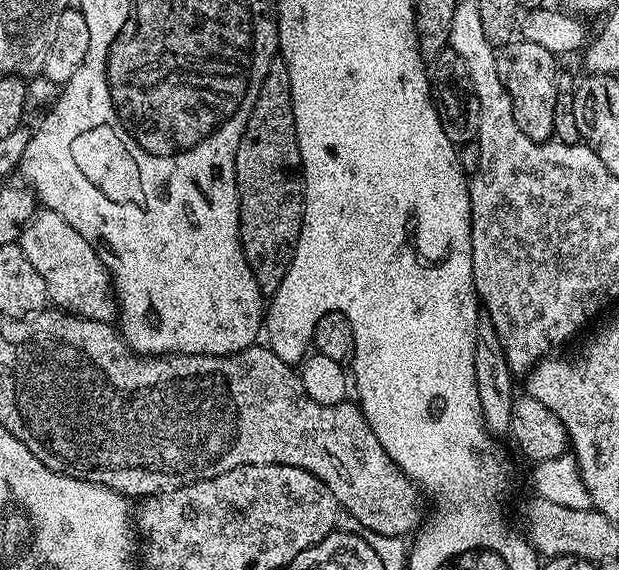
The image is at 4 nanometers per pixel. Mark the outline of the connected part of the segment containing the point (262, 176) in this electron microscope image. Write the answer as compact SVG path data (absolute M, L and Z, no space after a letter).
M275 56L268 64L268 72L264 72L264 84L260 84L260 92L256 96L256 104L252 104L252 112L248 116L248 124L244 128L244 136L236 148L236 184L238 185L238 235L242 241L242 251L246 257L248 268L252 268L252 276L256 276L256 284L261 288L263 295L269 296L280 288L280 283L288 272L294 259L294 249L300 236L302 227L302 157L296 140L296 120L292 112L292 84L288 80L288 68L281 56Z

